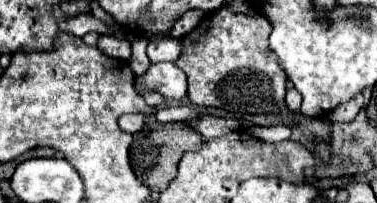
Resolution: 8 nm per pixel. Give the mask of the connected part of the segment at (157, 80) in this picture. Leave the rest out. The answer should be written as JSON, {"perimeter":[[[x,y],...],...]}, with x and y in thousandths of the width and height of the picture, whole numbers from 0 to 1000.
{"perimeter":[[[414,310],[377,379],[387,448],[419,448],[440,498],[477,498],[493,478],[493,369],[462,310]]]}

